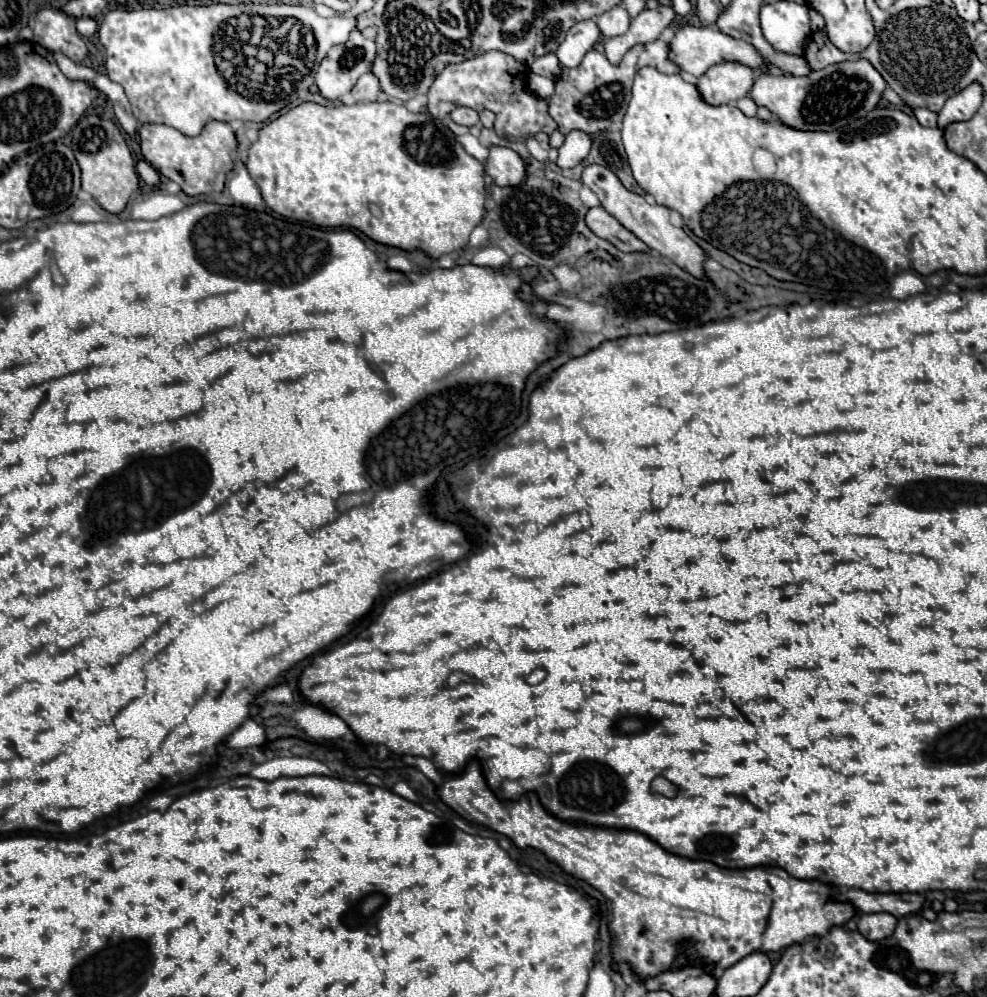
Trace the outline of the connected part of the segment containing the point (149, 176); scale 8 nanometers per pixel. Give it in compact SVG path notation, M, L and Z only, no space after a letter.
M136 161L136 171L138 171L138 175L148 183L148 185L152 185L152 187L156 187L158 183L160 183L160 177L158 177L158 173L152 169L152 165L150 163L146 163L146 161Z

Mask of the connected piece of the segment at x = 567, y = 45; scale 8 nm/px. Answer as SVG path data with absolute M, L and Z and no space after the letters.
M592 19L578 21L574 27L568 29L564 41L560 43L556 57L564 67L576 67L580 59L586 55L588 49L594 47L600 39L600 29Z

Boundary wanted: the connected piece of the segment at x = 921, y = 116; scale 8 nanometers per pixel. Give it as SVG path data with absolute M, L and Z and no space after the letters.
M914 109L914 117L922 127L936 127L936 119L938 115L930 109Z

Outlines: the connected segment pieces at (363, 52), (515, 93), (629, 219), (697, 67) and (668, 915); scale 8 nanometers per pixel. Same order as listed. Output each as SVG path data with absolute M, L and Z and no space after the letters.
M352 31L348 41L334 47L316 71L316 85L326 99L338 99L348 93L356 79L370 71L376 57L376 43L366 39L360 31Z
M490 51L478 57L472 57L468 61L462 61L458 65L446 65L442 73L436 75L432 87L428 89L428 111L442 119L448 111L448 107L470 107L474 111L490 109L496 115L494 131L498 135L516 135L516 137L528 137L534 133L552 133L556 129L556 123L548 115L548 103L546 99L540 99L532 95L526 89L526 73L524 65L516 63L510 55L504 55L500 51Z
M588 165L588 167L584 167L580 181L596 193L596 197L600 199L602 209L606 209L612 217L616 217L620 221L620 225L624 225L628 231L632 231L652 251L656 251L662 257L674 261L678 267L686 269L694 277L704 277L704 267L700 267L700 259L706 259L706 253L684 233L684 229L674 227L670 223L668 207L664 207L664 205L648 205L642 195L628 191L620 183L620 179L610 169L606 169L602 165Z
M692 25L680 27L668 41L668 59L674 61L680 67L680 71L690 73L694 77L704 75L708 67L722 61L740 61L752 69L762 69L764 65L764 59L760 59L760 55L756 55L756 51L748 47L748 43L740 43L738 39L732 39L730 35L724 35L722 31L712 27L692 27Z
M470 761L460 773L448 773L444 777L444 783L436 787L436 793L448 807L452 807L464 819L508 835L520 849L540 849L566 873L572 873L574 877L588 881L592 887L600 889L604 897L608 897L612 903L610 931L616 935L612 941L614 965L618 969L618 961L626 961L638 979L646 979L670 969L668 963L672 963L676 939L696 939L696 947L700 947L700 951L708 955L708 963L704 965L716 965L716 975L720 975L724 969L754 951L782 951L792 943L804 943L810 937L826 935L830 927L844 925L848 919L854 917L848 907L840 907L840 903L828 903L828 895L832 895L834 891L830 885L796 879L780 867L724 869L714 865L712 861L686 859L664 851L656 841L638 831L562 821L544 809L536 793L524 793L518 801L510 803L500 801L486 785L478 761Z

